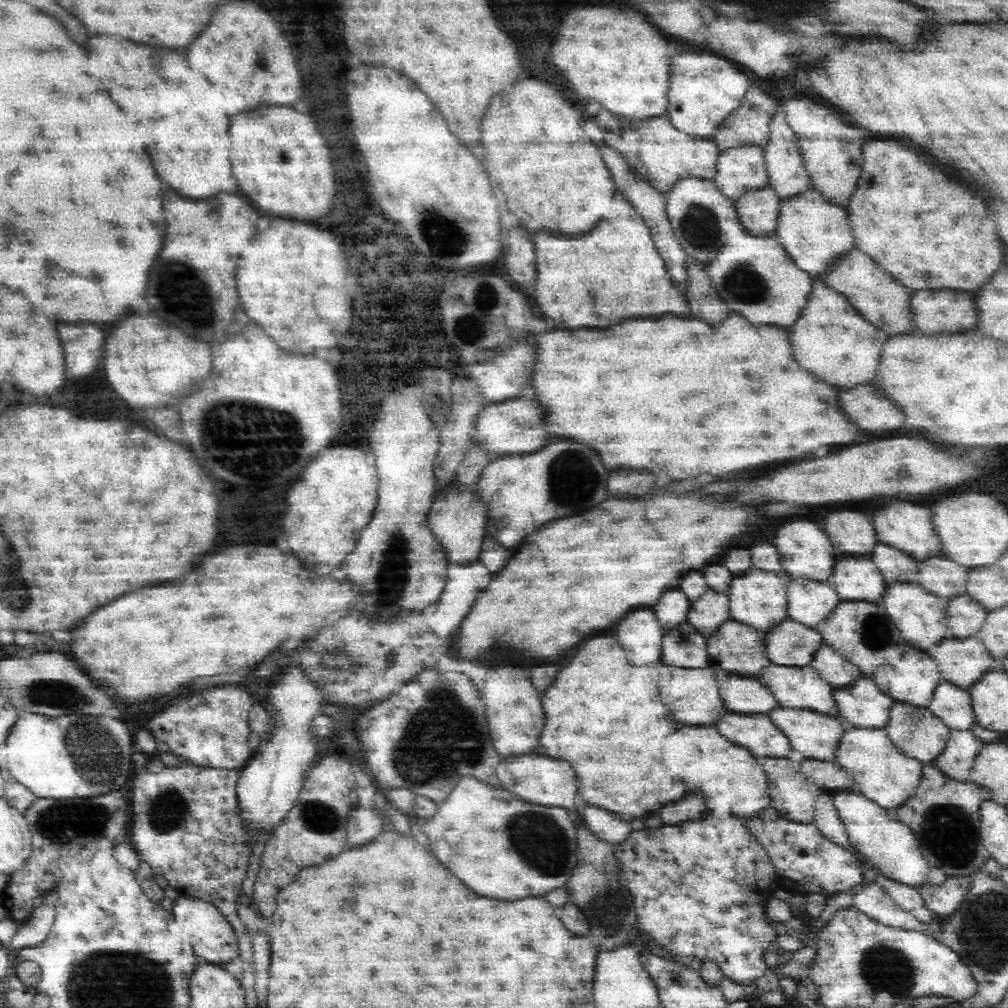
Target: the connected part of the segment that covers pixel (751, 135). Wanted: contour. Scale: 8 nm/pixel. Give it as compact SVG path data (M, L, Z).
M754 88L748 92L745 104L726 118L712 138L722 150L748 144L765 147L771 135L771 120L784 110L785 105L778 104L774 96Z

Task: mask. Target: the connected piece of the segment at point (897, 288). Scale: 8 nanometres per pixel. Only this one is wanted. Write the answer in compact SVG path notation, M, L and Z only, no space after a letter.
M854 249L844 260L838 261L829 273L820 276L820 279L836 290L841 290L848 299L852 299L854 306L857 306L866 318L888 330L892 336L918 331L919 322L913 297L915 289L902 282L897 274L890 272L862 249Z

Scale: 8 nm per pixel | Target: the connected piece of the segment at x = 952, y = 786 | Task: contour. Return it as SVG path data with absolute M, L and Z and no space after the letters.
M923 763L922 780L916 789L916 796L911 796L902 806L896 808L892 814L895 819L904 823L914 833L916 840L925 860L929 866L936 866L946 870L950 876L967 877L975 870L980 869L986 860L990 858L990 853L984 846L981 838L981 808L984 801L993 801L991 791L983 786L974 784L971 780L959 781L947 776L935 764Z

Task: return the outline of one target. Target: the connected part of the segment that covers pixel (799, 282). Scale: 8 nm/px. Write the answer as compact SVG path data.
M746 234L736 242L721 246L718 254L709 260L707 265L712 274L714 286L721 291L722 298L726 300L728 306L739 310L752 322L782 322L782 324L793 325L802 316L802 311L810 300L814 276L798 266L783 240L777 235L763 237Z

